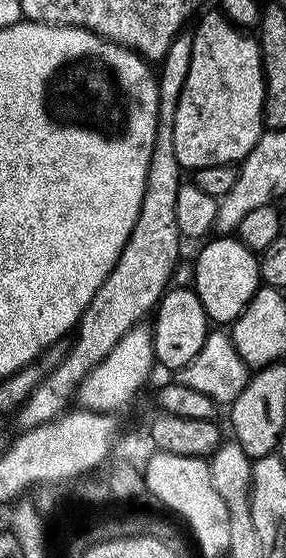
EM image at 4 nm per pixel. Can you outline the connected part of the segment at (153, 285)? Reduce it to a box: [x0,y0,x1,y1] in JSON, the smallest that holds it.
[18,33,192,428]

